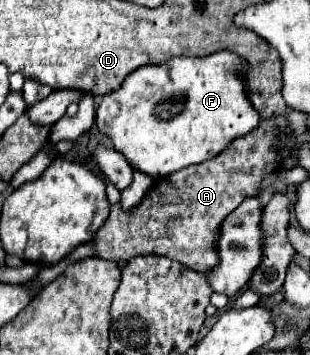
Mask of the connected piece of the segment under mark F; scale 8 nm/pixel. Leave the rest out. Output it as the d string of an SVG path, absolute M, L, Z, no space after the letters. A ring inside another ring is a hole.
M229 50L205 58L171 58L161 64L145 64L133 70L119 90L103 96L97 108L97 128L111 138L115 150L121 152L129 164L149 176L165 178L165 174L173 174L189 164L211 160L229 148L233 140L259 126L259 114L249 98L245 98L245 78L241 78L245 66L249 64L241 62L241 58Z

